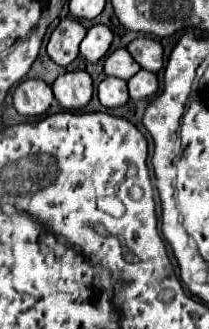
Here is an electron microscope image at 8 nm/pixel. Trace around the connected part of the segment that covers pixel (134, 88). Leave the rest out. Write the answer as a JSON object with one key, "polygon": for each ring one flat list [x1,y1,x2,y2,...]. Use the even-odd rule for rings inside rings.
{"polygon":[[139,70,131,80,129,80,129,96,131,100,139,100,139,98,149,98,157,92,159,82,157,76,149,70]]}

